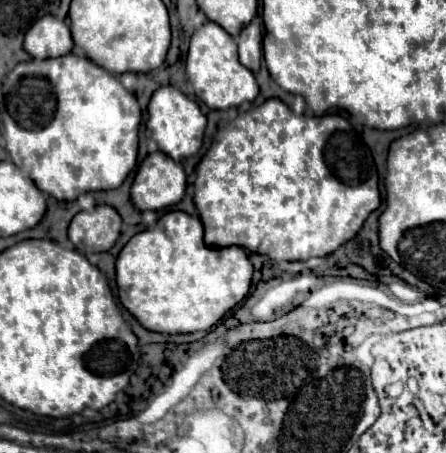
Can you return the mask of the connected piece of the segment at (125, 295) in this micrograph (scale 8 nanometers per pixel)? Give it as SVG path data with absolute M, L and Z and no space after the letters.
M184 211L164 213L154 229L136 233L116 259L116 283L122 305L138 319L142 327L156 333L194 333L206 331L218 323L234 305L238 305L252 283L252 263L242 247L208 249L202 241L202 223Z

